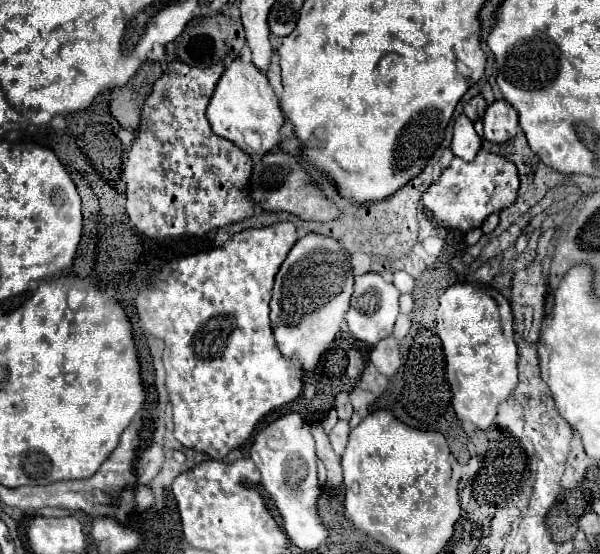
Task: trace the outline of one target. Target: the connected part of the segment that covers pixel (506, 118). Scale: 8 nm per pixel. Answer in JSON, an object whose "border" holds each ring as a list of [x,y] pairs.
{"border":[[[496,100],[484,114],[484,138],[494,144],[504,144],[516,134],[518,112],[504,100]]]}

